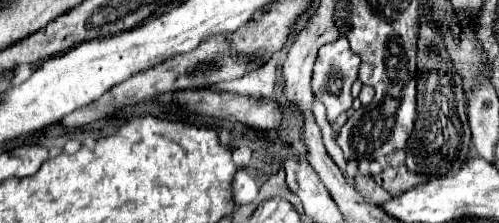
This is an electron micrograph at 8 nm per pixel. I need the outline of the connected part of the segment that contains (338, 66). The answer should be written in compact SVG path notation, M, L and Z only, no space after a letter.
M341 38L339 42L331 42L319 48L315 68L313 68L313 94L319 102L325 104L327 108L327 120L333 124L339 114L347 112L351 108L351 86L357 80L357 70L359 70L359 56L349 48L349 42Z

